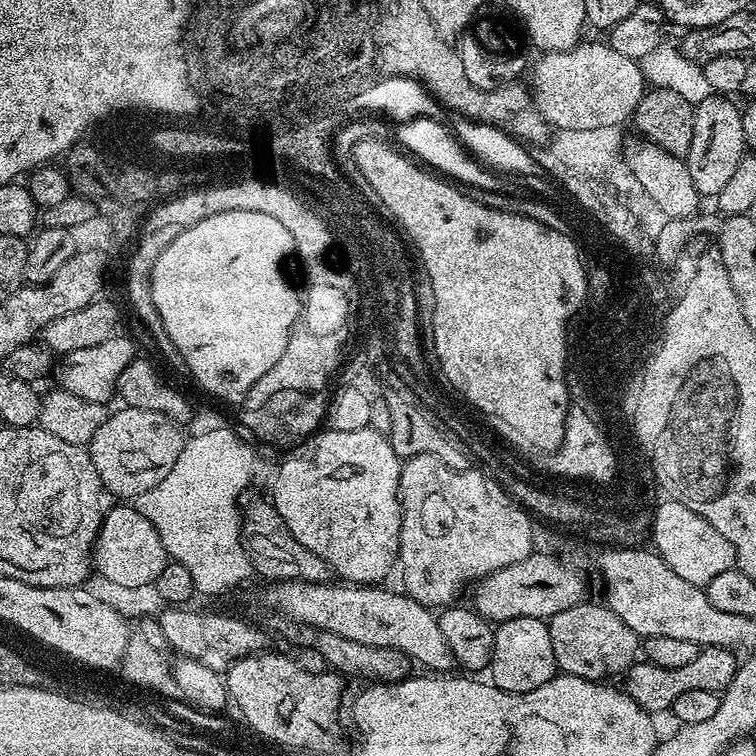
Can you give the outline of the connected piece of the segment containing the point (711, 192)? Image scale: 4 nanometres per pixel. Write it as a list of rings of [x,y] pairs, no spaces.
[[[719,94],[705,95],[701,104],[695,105],[694,138],[690,141],[690,150],[686,163],[690,170],[690,178],[699,190],[701,197],[716,198],[722,188],[733,177],[734,170],[746,155],[744,135],[742,134],[741,109],[735,108],[729,97]]]

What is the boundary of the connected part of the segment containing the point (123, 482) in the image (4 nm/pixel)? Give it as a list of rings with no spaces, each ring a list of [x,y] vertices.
[[[120,406],[113,416],[112,413],[105,415],[102,426],[98,426],[86,445],[103,491],[135,498],[158,486],[158,482],[174,470],[174,462],[184,449],[186,436],[180,433],[180,428],[177,421],[154,410]]]

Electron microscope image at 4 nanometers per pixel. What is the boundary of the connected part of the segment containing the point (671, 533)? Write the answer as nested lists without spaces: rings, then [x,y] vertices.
[[[661,500],[656,513],[650,516],[651,547],[656,555],[663,558],[666,566],[678,574],[678,578],[686,578],[686,582],[691,584],[707,586],[710,578],[718,578],[718,574],[733,568],[736,562],[734,546],[730,546],[730,542],[726,542],[726,538],[722,538],[722,534],[718,534],[710,522],[706,522],[706,518],[694,514],[694,510],[682,506],[676,500]]]

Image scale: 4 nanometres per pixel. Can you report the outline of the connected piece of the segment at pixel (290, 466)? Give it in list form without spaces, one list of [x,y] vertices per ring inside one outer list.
[[[366,427],[362,430],[327,430],[317,431],[315,434],[307,437],[303,442],[295,445],[287,453],[288,456],[280,464],[280,469],[276,472],[276,481],[272,484],[272,496],[270,502],[278,510],[278,514],[282,518],[282,522],[286,522],[286,526],[290,530],[290,534],[294,534],[294,538],[302,546],[306,546],[306,550],[310,550],[310,554],[318,554],[318,558],[322,558],[322,562],[326,562],[326,566],[333,573],[336,572],[341,581],[350,584],[370,584],[379,585],[388,575],[393,575],[394,569],[398,564],[400,554],[400,466],[402,457],[394,450],[394,446],[388,441],[387,435],[383,432],[375,432],[373,428]]]

